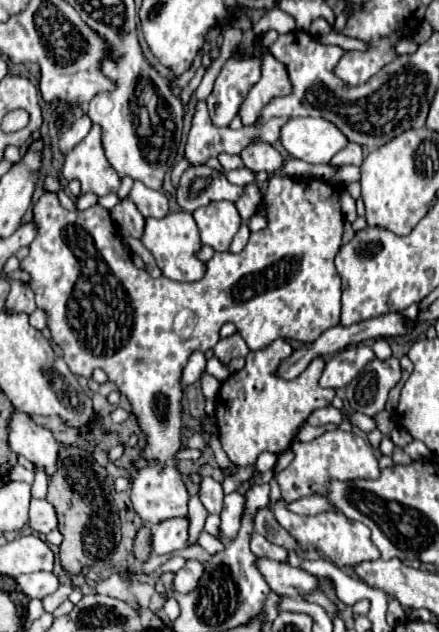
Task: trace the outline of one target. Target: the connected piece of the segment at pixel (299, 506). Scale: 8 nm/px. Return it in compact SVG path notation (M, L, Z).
M308 496L308 498L302 498L302 500L296 500L292 504L288 504L288 508L300 516L306 516L306 514L320 514L320 512L330 512L330 510L336 510L332 508L332 502L326 500L326 498L318 498L318 496Z

